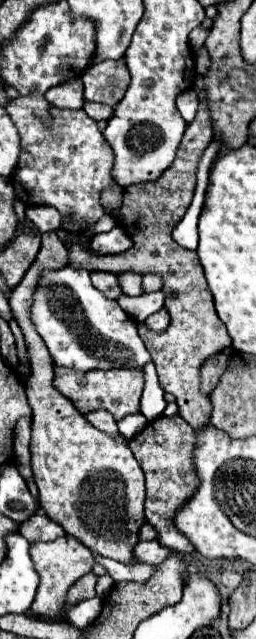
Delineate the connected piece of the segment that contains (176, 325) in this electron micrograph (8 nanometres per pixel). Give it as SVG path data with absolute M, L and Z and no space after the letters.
M201 79L195 83L195 91L199 95L199 111L197 111L193 123L185 129L183 141L177 149L177 157L171 163L171 167L155 183L139 183L135 187L125 189L123 207L119 209L121 225L125 225L125 229L135 241L135 245L121 255L107 255L107 257L91 255L85 247L73 245L69 249L69 265L85 267L87 271L109 271L109 273L135 271L141 275L147 275L147 273L163 275L163 279L165 279L163 291L167 291L165 307L171 315L171 323L161 333L150 332L148 328L144 328L143 323L140 323L138 333L145 343L147 351L153 357L163 391L175 395L179 415L195 431L201 431L203 427L207 427L213 407L211 407L209 397L199 391L199 369L201 369L203 359L219 353L225 347L231 347L231 337L229 337L223 321L215 313L213 295L209 291L209 285L207 285L207 279L205 279L205 273L203 273L197 253L183 249L171 237L173 227L181 221L181 217L185 215L185 211L193 199L193 191L195 191L195 183L197 183L197 179L195 179L197 163L213 137L213 121L211 121L211 115L207 109L205 85Z

